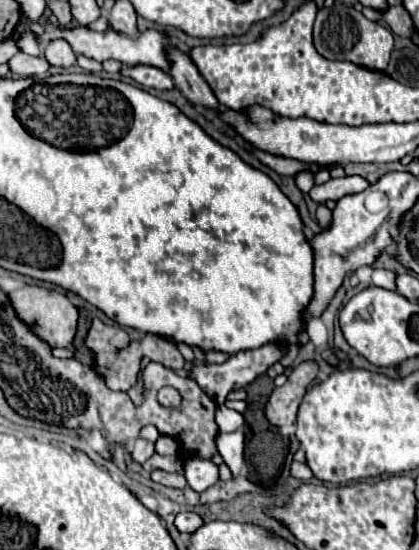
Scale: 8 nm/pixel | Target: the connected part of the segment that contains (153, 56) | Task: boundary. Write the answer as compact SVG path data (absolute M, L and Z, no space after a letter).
M73 26L73 28L51 28L45 30L41 36L37 36L39 42L51 42L51 40L67 40L69 46L73 48L75 54L83 54L87 58L93 58L97 62L105 62L109 58L119 60L125 66L135 66L135 64L151 64L163 70L169 70L169 62L165 56L165 44L167 44L167 36L157 32L157 30L147 30L143 34L139 34L137 40L127 38L125 34L119 34L115 30L107 30L107 32L95 32L87 26Z

